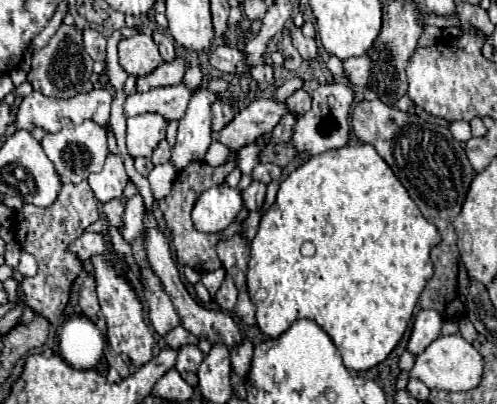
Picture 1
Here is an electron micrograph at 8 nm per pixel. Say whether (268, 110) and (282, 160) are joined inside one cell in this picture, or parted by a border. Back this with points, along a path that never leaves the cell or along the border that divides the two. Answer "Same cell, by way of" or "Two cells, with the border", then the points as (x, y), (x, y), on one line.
Two cells, with the border (256, 143), (259, 136), (273, 130), (279, 123), (279, 120), (290, 112)

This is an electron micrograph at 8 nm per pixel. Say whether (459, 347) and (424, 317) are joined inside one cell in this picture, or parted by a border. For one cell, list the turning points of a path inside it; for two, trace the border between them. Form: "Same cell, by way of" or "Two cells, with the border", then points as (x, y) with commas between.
Two cells, with the border (416, 357), (419, 354), (422, 354), (427, 349), (427, 346), (429, 346), (429, 344), (433, 342), (433, 340), (436, 340), (440, 335), (442, 335)

